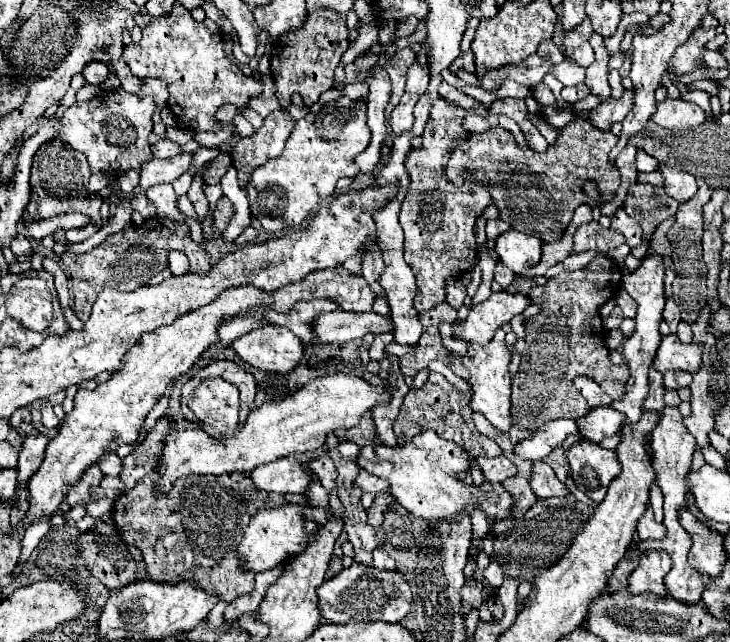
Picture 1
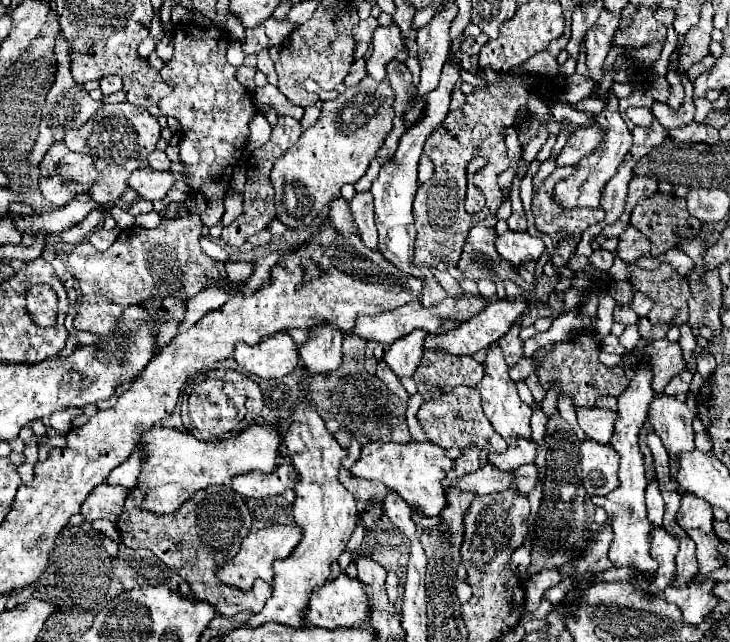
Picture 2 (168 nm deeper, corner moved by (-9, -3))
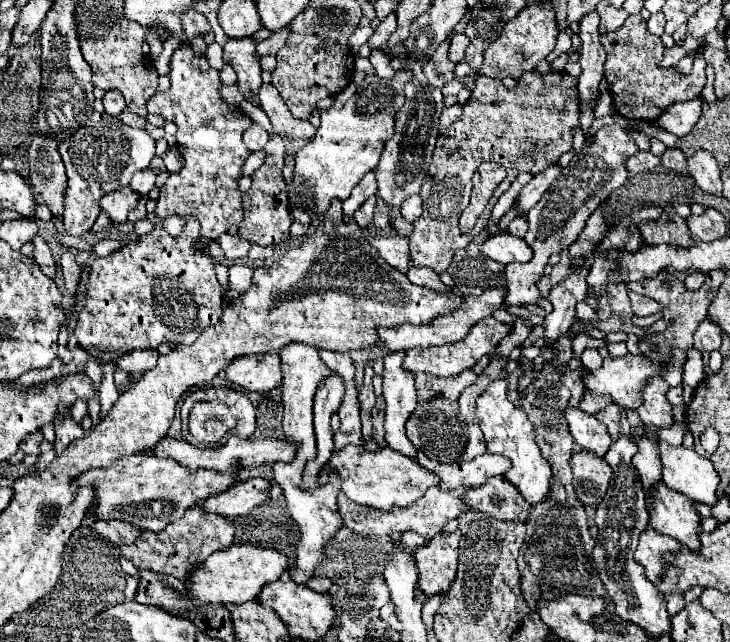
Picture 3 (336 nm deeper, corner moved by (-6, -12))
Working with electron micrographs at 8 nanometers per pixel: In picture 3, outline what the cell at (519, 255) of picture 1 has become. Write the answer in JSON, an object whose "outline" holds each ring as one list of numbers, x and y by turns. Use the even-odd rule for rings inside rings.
{"outline":[[508,232,490,236,490,240,486,240,480,250,486,258,500,262,504,266,510,262,528,262,532,258,530,246,522,238,516,238]]}

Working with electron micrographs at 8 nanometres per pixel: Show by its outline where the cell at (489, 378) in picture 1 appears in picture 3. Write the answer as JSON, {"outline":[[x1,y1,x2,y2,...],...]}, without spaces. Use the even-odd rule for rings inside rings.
{"outline":[[496,380,492,382,484,394,478,398,478,410,476,416,480,418,480,428,486,436,486,446,490,454,500,454,512,460,512,468,504,474,508,482,512,482,520,494,524,496,526,502,540,504,544,498,548,498,550,484,552,484,552,470,548,460,540,454,540,448,536,444,536,434,534,428,524,416,524,410,516,408,508,398,506,398,506,380]]}

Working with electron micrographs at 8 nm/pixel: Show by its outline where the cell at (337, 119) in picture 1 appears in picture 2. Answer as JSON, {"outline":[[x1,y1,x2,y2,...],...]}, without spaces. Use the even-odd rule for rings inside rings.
{"outline":[[371,77,363,79,357,87,345,89,337,99,325,101,321,105,321,115,313,127,303,131,299,141,275,161,271,169,271,183,275,187,275,209,277,219,291,229,307,229,313,219,333,201,341,197,341,187,345,183,357,183,365,173,369,163,375,159,377,151,383,147,391,127,393,127,393,91,389,81,375,83]]}

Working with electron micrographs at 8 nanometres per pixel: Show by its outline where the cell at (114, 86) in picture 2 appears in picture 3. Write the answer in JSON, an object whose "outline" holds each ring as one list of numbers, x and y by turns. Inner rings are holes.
{"outline":[[116,90,106,92,106,96,104,96,102,102,104,102,104,108,106,108,106,112,108,112,110,116,120,116,120,114,124,112,124,108,126,108,122,94,116,92]]}

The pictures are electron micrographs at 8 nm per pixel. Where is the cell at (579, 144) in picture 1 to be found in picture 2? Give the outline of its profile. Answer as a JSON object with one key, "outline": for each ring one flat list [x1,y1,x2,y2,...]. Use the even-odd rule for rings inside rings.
{"outline":[[575,165,571,167,557,167,547,179,543,179,543,183,539,185,539,189,533,193,533,203,531,203,531,213,535,217,535,227,539,233,545,233,553,239,553,243,563,243,563,247,559,247,559,251,563,251,563,259,569,259,571,253,575,251,581,233,595,223,601,223,605,219,603,215,603,207,575,207,571,211,563,211,563,207,559,207,559,203,555,203,555,199,551,199,551,187,555,187,555,183,559,183,559,179,565,179,565,175,571,175,571,171,575,171]]}

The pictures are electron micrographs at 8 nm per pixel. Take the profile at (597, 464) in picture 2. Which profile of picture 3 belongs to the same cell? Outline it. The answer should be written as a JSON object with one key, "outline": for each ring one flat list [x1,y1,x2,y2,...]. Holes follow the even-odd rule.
{"outline":[[582,450,570,458,570,468,574,474,574,492,578,500,586,504,600,504,608,490,608,482,612,476,612,468,608,468,606,460,596,456,594,452]]}

